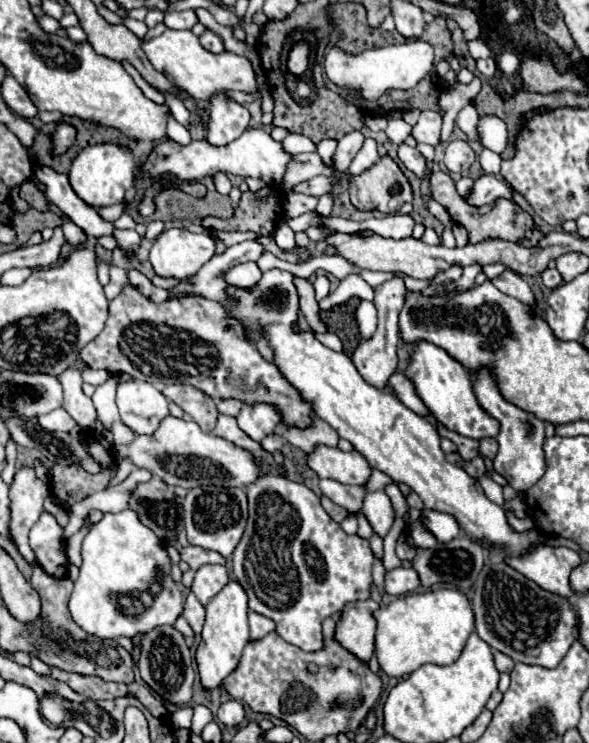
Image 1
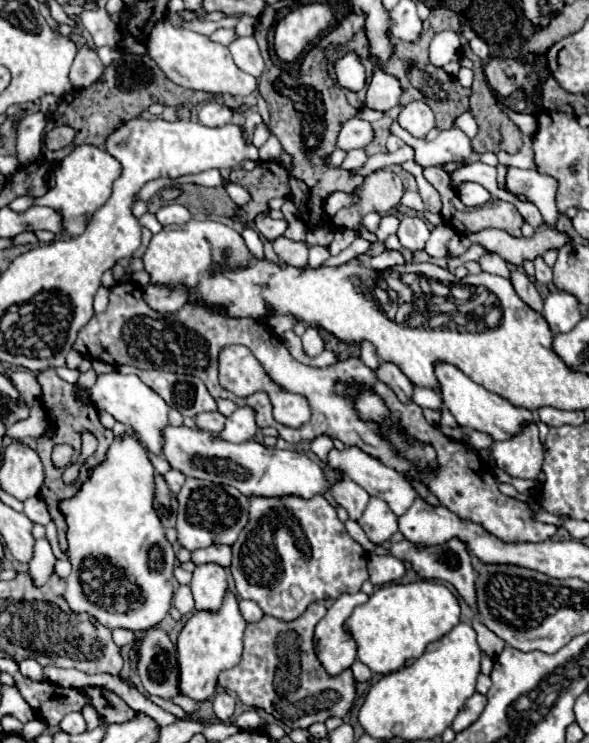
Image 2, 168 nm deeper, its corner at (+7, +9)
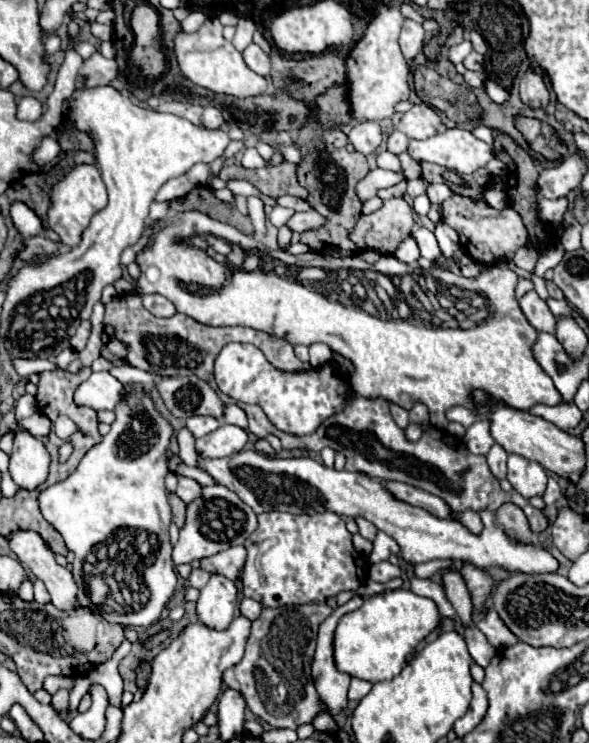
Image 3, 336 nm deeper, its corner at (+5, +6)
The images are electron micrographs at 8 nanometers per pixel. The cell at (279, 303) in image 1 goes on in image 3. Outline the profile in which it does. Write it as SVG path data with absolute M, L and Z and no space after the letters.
M312 344L310 346L310 364L312 366L322 366L332 360L332 352L326 344Z

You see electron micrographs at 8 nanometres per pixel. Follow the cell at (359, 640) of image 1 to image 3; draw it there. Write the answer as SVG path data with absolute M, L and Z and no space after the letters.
M354 596L350 598L344 606L338 606L322 624L318 630L318 644L316 644L316 654L312 660L312 678L316 692L320 696L320 702L324 704L324 712L330 716L340 714L346 704L348 704L348 686L350 686L350 676L342 674L334 666L334 630L342 614L356 610L362 606L362 598Z

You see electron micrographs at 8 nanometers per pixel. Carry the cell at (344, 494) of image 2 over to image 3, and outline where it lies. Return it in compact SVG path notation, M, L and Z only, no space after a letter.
M356 518L356 524L358 524L358 528L360 528L360 534L366 538L366 540L374 540L376 538L376 526L372 524L372 522L368 522L368 520L364 520L364 518Z

